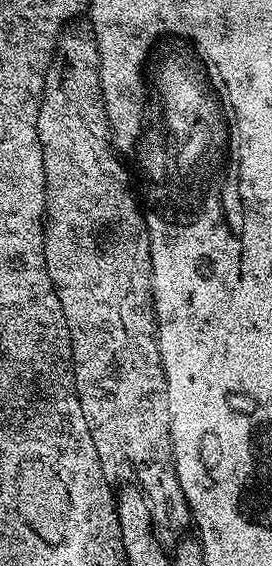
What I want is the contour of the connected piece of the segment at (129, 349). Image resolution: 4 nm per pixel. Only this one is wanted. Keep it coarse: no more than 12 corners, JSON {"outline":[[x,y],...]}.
{"outline":[[97,36],[37,112],[45,270],[99,463],[190,528],[157,350],[149,221]]}

